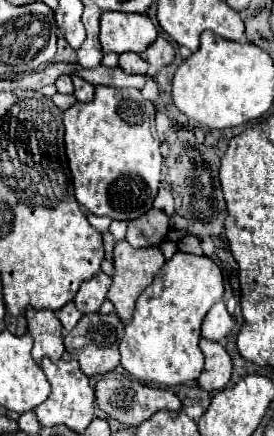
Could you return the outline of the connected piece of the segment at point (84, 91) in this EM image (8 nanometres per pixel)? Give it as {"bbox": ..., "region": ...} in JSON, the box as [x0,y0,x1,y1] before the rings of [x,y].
{"bbox":[71,75,95,103],"region":[[[73,75],[71,79],[73,79],[73,83],[75,83],[75,97],[77,97],[81,103],[89,103],[89,101],[93,101],[95,87],[89,85],[87,81],[81,81],[77,75]]]}

